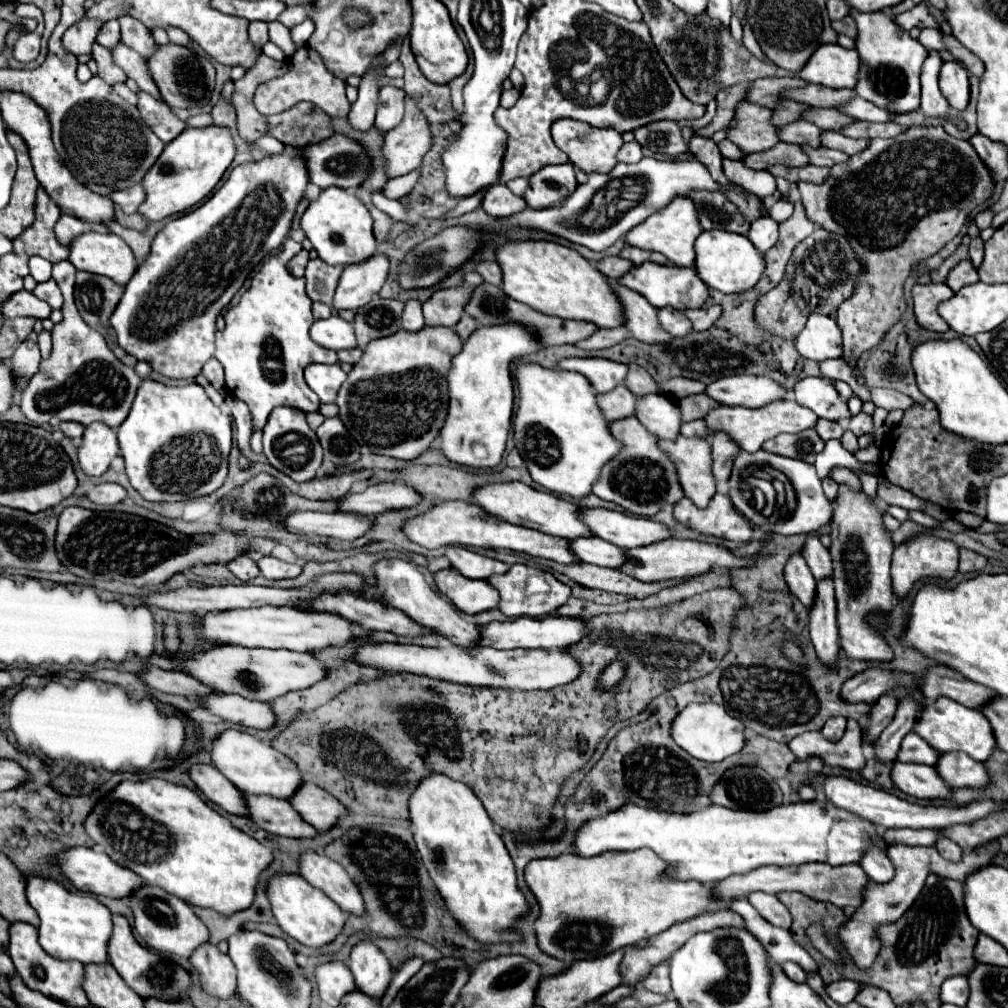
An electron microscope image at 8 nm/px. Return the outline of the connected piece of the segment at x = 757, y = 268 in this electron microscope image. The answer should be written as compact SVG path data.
M702 231L696 239L694 269L708 287L722 293L740 293L758 283L764 271L764 255L744 235L728 231Z

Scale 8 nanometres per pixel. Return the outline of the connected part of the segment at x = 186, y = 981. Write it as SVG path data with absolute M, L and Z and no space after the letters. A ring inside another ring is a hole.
M114 915L112 923L114 923L114 931L112 931L112 939L108 941L108 961L114 965L118 975L126 981L126 985L130 989L134 989L138 995L142 995L144 999L146 997L156 997L156 999L164 999L164 1001L186 999L186 991L190 987L190 973L184 971L180 965L176 965L168 959L162 959L160 955L142 947L134 939L126 917Z

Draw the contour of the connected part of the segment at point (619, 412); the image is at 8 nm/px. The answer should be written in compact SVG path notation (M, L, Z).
M618 385L608 395L598 395L598 403L606 421L616 421L634 415L636 395L632 395L624 385Z

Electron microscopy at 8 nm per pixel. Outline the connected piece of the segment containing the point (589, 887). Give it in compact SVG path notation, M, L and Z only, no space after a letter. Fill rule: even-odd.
M648 849L640 851L610 851L596 857L580 857L580 855L560 855L554 859L536 859L526 867L526 883L536 895L542 917L536 921L538 947L550 957L562 961L576 959L596 959L600 955L610 955L622 947L638 945L674 923L688 921L700 913L708 913L712 909L726 909L728 905L712 899L712 889L692 881L678 879L660 879L664 875L664 861Z

